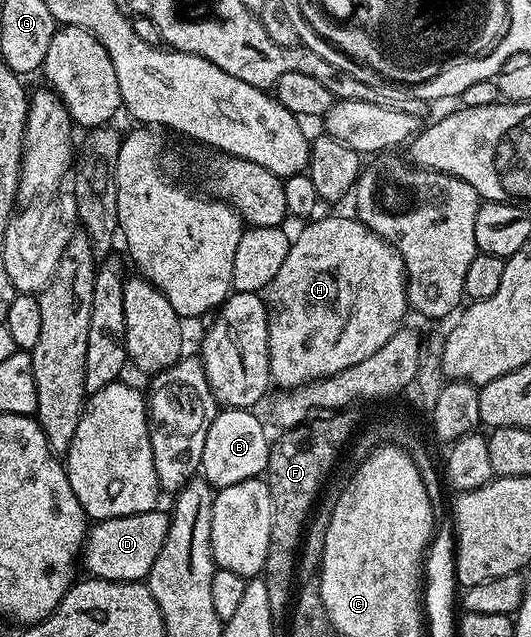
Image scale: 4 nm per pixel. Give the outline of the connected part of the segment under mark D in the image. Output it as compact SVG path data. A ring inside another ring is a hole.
M164 510L148 511L124 515L114 519L103 519L94 522L85 536L83 548L83 567L95 579L106 579L116 583L136 583L148 576L155 565L155 557L159 557L159 549L163 549L163 541L167 537L170 516Z

